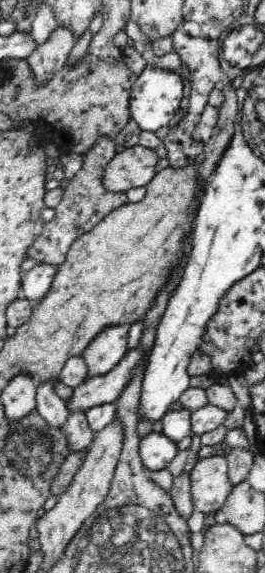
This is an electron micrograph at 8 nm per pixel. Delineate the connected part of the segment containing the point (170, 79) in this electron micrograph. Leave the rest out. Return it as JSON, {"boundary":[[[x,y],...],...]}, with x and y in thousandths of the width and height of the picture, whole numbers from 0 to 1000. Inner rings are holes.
{"boundary":[[[551,113],[532,131],[521,131],[506,141],[487,176],[494,204],[525,216],[532,229],[585,230],[604,222],[638,218],[638,211],[660,204],[660,197],[691,187],[683,182],[687,173],[698,171],[698,162],[691,162],[698,145],[691,141],[691,133],[660,124]]]}

